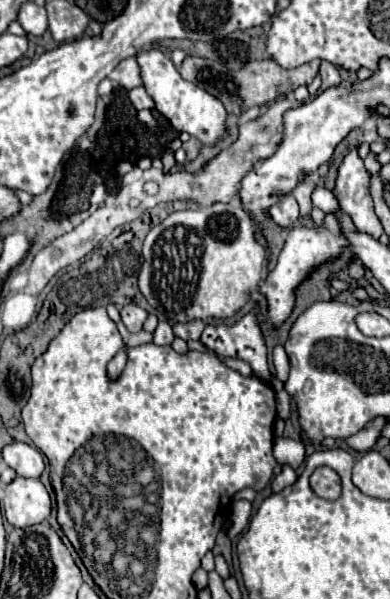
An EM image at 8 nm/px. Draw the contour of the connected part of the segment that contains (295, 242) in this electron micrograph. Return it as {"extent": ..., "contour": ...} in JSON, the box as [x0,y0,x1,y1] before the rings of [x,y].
{"extent":[260,215,346,327],"contour":[[[326,215],[326,223],[324,227],[314,227],[314,229],[308,229],[308,227],[294,227],[286,239],[286,245],[278,257],[278,263],[276,267],[270,271],[270,275],[266,277],[266,281],[262,283],[260,291],[264,293],[266,297],[266,303],[268,303],[268,309],[270,309],[270,317],[268,317],[268,323],[270,327],[278,327],[282,325],[282,321],[290,315],[292,307],[294,307],[294,289],[298,287],[298,283],[302,283],[306,279],[306,275],[318,267],[322,261],[326,259],[332,259],[336,255],[340,255],[342,247],[346,247],[346,239],[338,227],[338,221],[334,215]]]}

